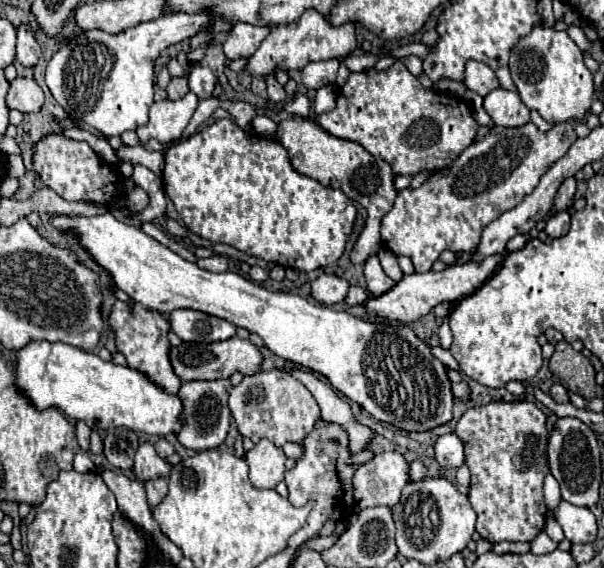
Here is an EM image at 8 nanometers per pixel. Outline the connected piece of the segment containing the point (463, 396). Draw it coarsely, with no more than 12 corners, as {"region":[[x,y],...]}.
{"region":[[448,370],[452,392],[458,400],[468,402],[470,388],[460,372]]}

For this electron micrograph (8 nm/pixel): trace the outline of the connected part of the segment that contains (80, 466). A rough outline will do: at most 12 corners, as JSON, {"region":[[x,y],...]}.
{"region":[[86,452],[74,458],[76,472],[92,472],[96,466]]}

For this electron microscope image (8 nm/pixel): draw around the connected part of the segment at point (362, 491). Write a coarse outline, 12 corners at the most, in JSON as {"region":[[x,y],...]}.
{"region":[[400,452],[376,454],[354,474],[356,510],[394,506],[410,484]]}

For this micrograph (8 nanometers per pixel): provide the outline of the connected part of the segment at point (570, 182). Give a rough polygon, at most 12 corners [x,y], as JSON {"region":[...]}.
{"region":[[566,178],[554,196],[552,214],[570,208],[576,180]]}

